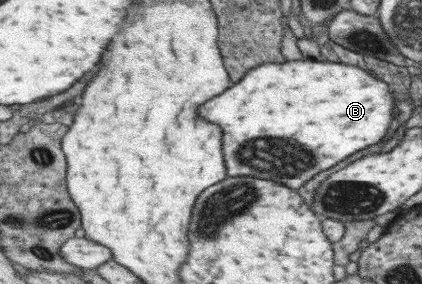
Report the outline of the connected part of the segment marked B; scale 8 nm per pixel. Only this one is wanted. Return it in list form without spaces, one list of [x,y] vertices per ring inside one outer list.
[[[303,58],[303,60],[288,62],[288,64],[267,63],[260,65],[260,68],[254,68],[252,72],[248,72],[244,76],[242,82],[238,82],[234,88],[224,92],[224,96],[218,96],[216,100],[212,100],[212,104],[204,104],[200,108],[199,116],[208,122],[220,124],[220,128],[224,132],[224,154],[228,160],[228,174],[230,176],[254,176],[254,178],[276,180],[282,184],[288,184],[290,188],[302,188],[318,172],[324,172],[324,170],[336,166],[338,162],[346,160],[348,156],[352,156],[368,146],[378,144],[390,130],[390,112],[392,112],[392,120],[394,120],[394,104],[396,104],[394,94],[388,88],[388,84],[380,82],[378,78],[368,74],[366,70],[362,70],[358,66],[348,66],[348,64],[332,64],[332,61],[314,62],[312,59]]]

